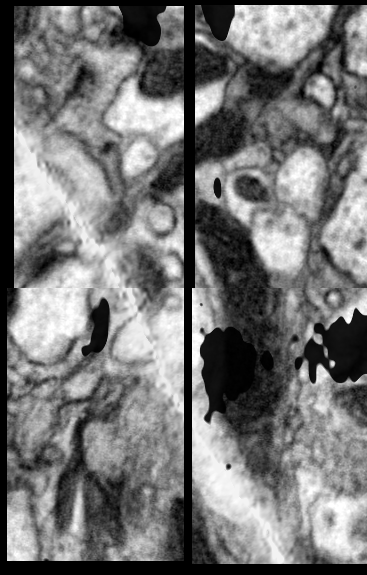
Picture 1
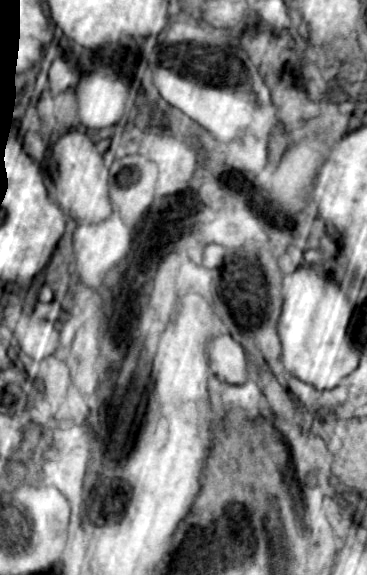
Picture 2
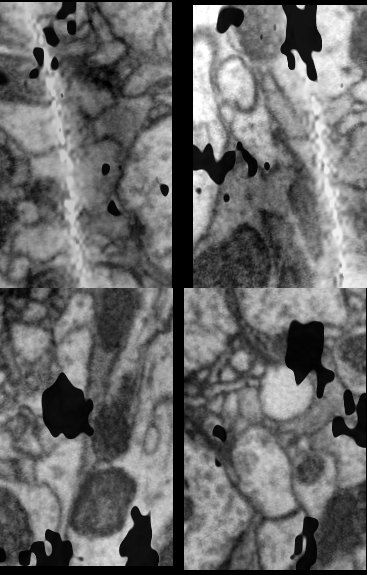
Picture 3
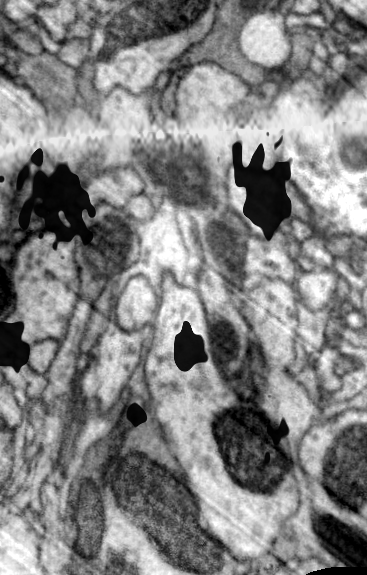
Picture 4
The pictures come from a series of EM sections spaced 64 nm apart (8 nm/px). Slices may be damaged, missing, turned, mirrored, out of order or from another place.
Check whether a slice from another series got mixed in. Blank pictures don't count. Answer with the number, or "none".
none

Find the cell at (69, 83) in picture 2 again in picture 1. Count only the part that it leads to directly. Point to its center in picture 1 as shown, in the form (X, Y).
(321, 89)

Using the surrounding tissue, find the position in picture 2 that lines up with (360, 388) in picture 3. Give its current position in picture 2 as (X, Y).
(176, 96)

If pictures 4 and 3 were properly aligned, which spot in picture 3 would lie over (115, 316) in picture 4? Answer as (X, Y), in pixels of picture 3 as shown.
(254, 93)

